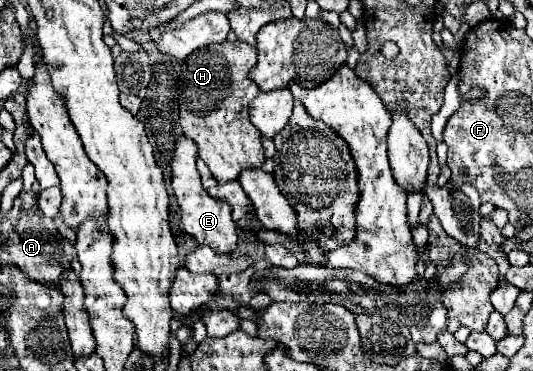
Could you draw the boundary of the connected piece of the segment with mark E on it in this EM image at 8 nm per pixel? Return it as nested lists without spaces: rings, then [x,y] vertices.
[[[181,136],[175,144],[175,156],[171,162],[171,186],[173,186],[173,192],[181,206],[183,228],[199,244],[207,244],[219,254],[233,252],[235,242],[237,242],[237,230],[235,230],[235,222],[231,218],[231,208],[223,200],[213,200],[207,194],[207,190],[201,184],[195,160],[197,160],[197,144],[193,144],[193,140],[189,140],[187,136]]]

